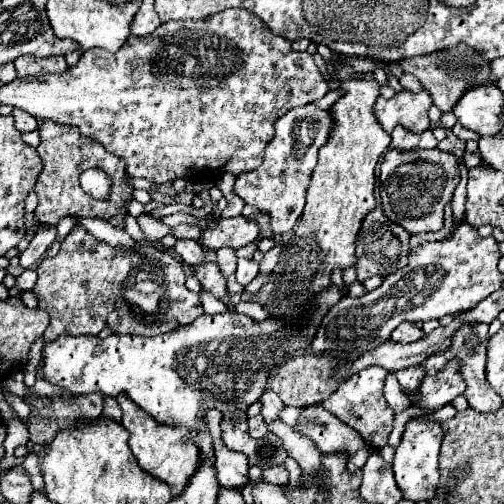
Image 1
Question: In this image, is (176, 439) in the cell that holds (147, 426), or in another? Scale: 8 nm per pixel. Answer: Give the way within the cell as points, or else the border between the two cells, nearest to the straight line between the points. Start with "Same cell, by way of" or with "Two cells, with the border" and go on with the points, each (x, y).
Same cell, by way of (161, 433)

